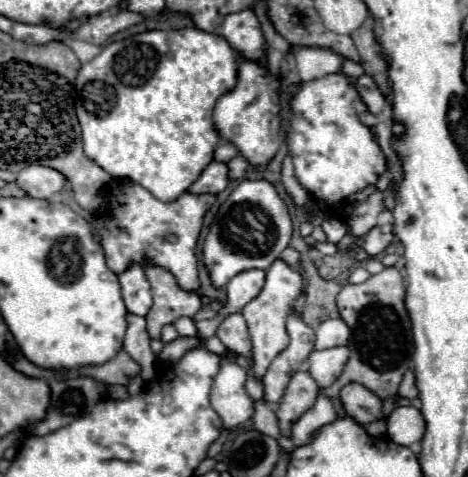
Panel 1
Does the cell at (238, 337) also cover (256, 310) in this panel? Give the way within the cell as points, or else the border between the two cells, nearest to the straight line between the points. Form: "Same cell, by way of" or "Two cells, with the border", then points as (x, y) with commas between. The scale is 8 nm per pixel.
Two cells, with the border (242, 314), (246, 321), (246, 326), (249, 332), (249, 339), (251, 342), (252, 355), (251, 360), (248, 362)

